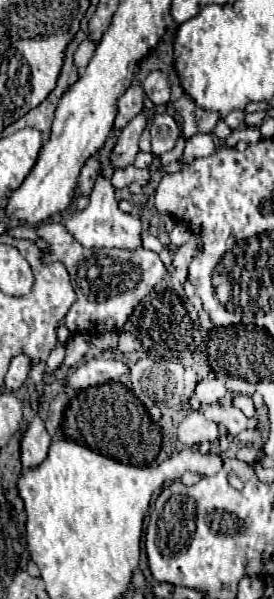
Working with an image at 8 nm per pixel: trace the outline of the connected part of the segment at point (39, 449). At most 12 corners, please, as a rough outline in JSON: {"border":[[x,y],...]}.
{"border":[[32,400],[24,402],[28,424],[22,438],[22,468],[46,460],[48,436]]}

